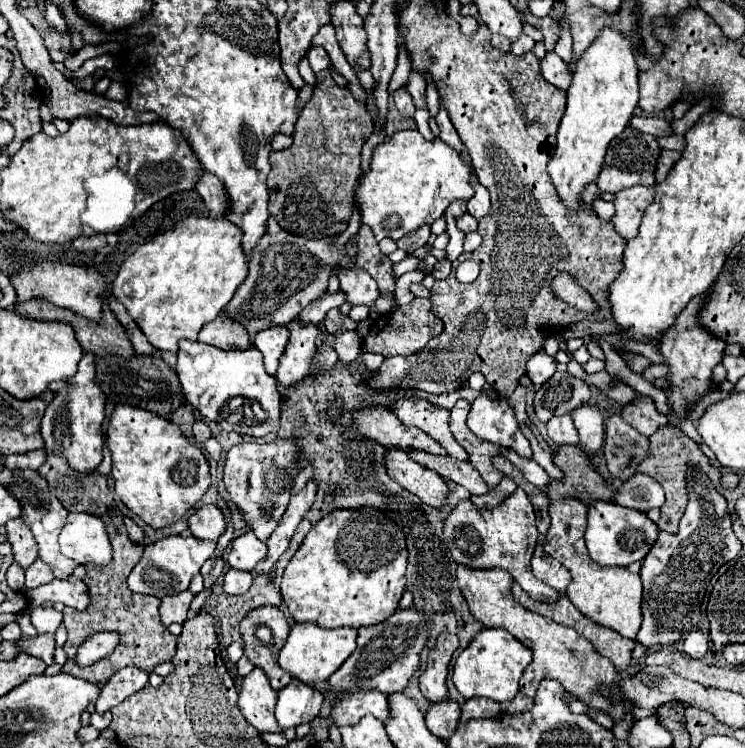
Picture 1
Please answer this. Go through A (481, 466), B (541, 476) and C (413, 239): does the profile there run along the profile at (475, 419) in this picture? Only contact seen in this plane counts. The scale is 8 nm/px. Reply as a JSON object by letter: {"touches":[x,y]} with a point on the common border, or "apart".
{"A":{"touches":[473,432]},"B":{"touches":[514,451]},"C":"apart"}

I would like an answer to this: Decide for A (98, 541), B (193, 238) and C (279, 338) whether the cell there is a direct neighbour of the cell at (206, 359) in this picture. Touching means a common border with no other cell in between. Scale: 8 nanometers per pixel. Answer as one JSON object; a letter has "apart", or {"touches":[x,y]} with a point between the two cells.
{"A":"apart","B":{"touches":[184,338]},"C":{"touches":[263,361]}}

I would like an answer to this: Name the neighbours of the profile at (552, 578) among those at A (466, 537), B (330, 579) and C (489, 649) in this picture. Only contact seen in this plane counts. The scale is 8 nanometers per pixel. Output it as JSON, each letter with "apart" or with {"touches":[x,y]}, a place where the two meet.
{"A":{"touches":[536,576]},"B":"apart","C":"apart"}

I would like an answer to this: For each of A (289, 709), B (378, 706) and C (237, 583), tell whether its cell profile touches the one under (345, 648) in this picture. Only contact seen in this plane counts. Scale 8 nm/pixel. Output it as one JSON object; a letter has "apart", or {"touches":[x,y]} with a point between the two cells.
{"A":{"touches":[301,681]},"B":"apart","C":"apart"}

